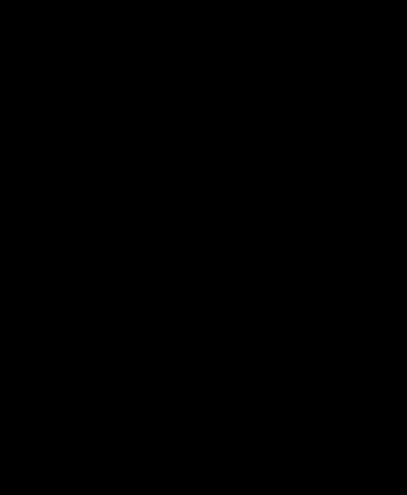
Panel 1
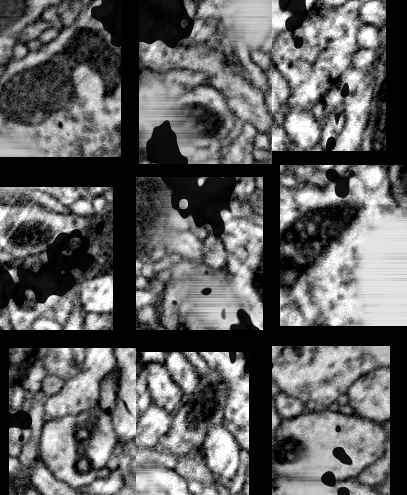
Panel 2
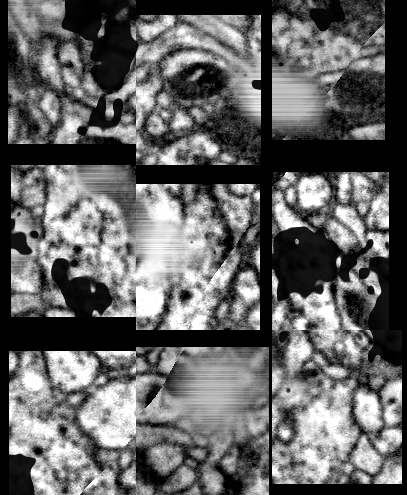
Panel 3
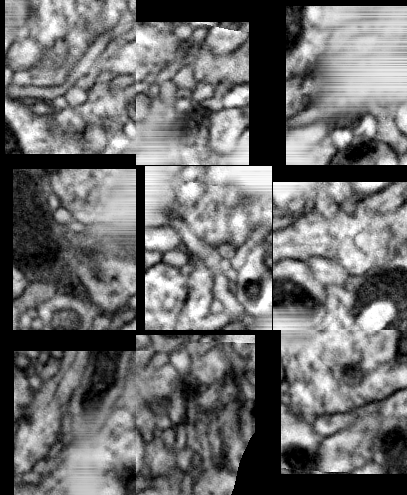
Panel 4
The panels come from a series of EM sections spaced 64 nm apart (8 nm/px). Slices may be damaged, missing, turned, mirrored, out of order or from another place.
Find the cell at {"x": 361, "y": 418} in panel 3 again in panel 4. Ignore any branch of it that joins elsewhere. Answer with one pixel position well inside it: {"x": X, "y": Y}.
{"x": 199, "y": 281}

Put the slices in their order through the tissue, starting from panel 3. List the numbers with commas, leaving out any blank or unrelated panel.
3, 2, 4

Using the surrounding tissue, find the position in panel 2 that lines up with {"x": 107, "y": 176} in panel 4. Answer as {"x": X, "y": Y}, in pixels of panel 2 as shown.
{"x": 76, "y": 121}

